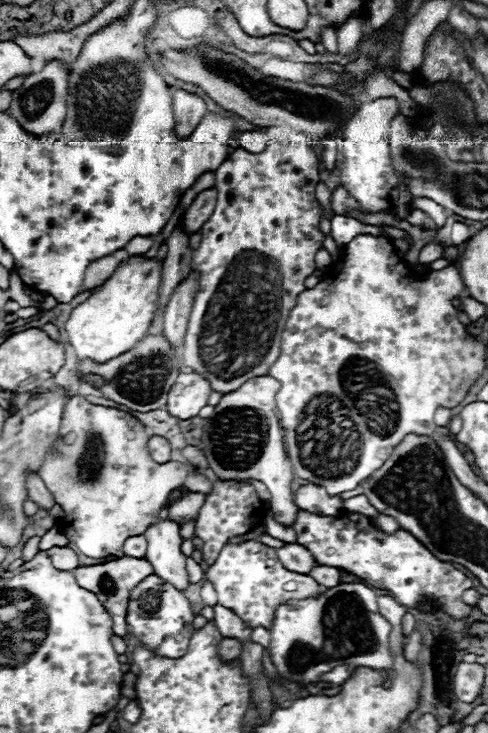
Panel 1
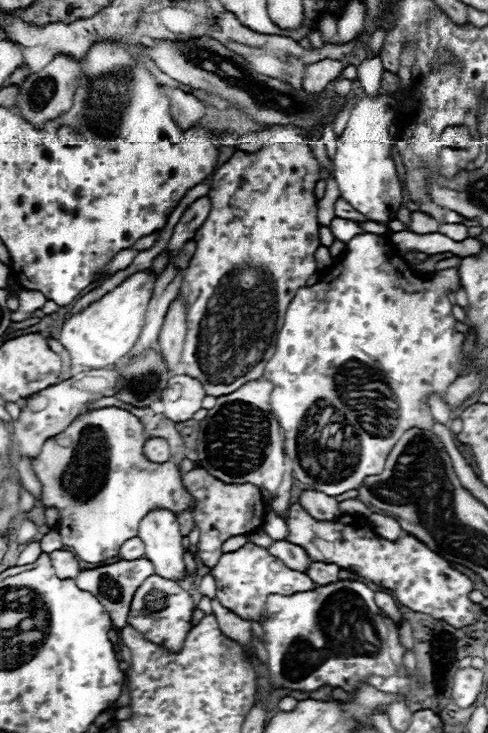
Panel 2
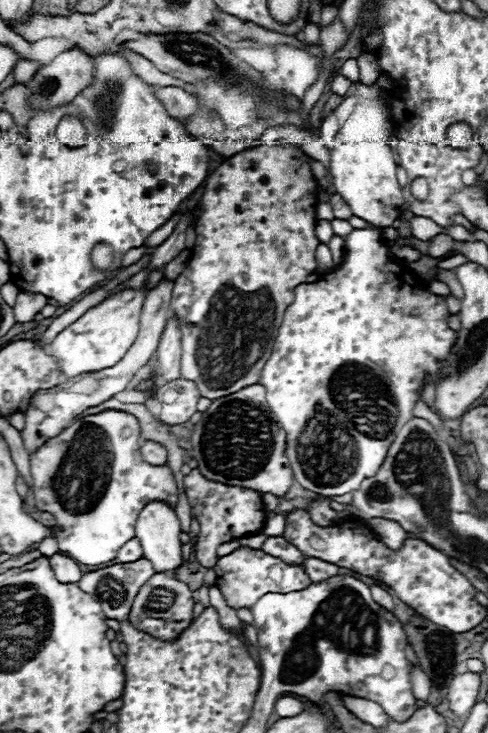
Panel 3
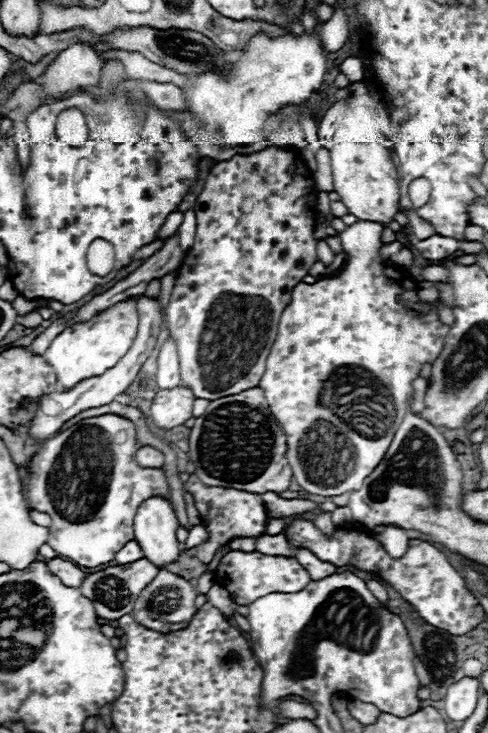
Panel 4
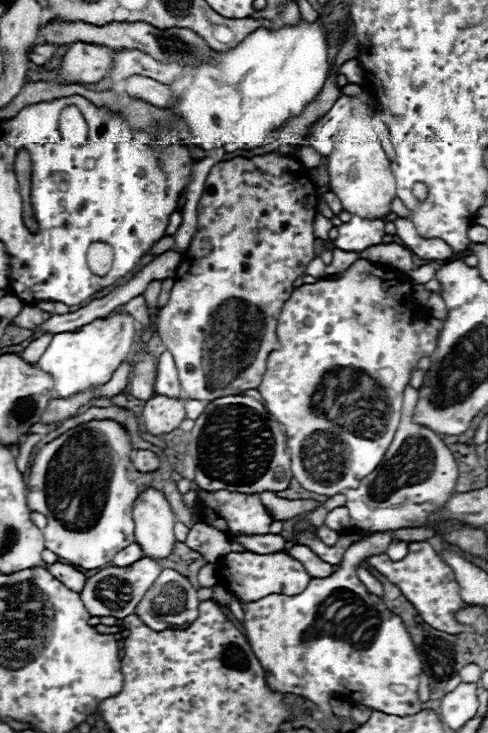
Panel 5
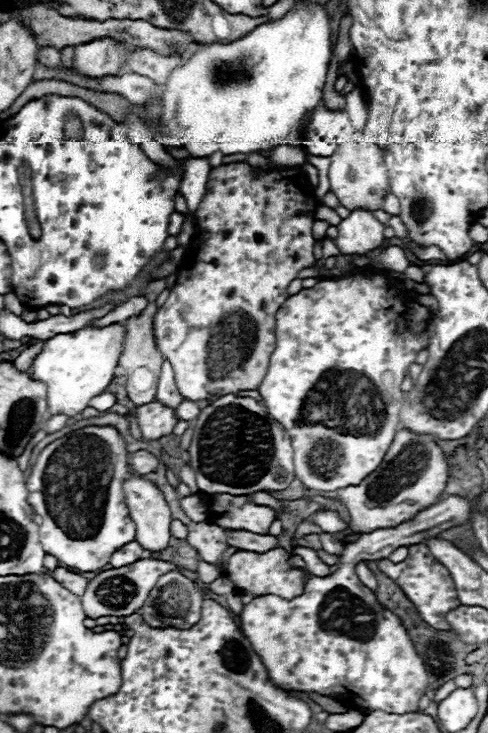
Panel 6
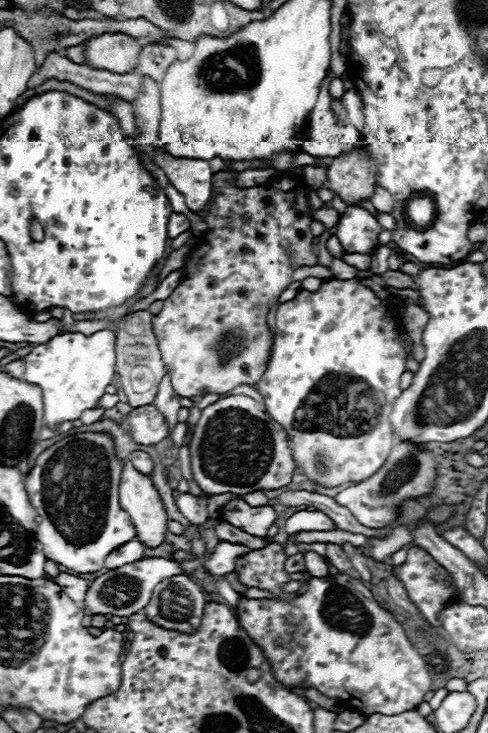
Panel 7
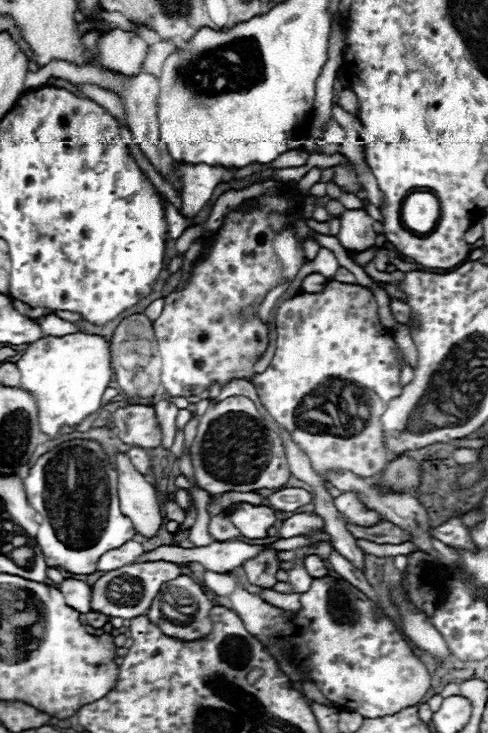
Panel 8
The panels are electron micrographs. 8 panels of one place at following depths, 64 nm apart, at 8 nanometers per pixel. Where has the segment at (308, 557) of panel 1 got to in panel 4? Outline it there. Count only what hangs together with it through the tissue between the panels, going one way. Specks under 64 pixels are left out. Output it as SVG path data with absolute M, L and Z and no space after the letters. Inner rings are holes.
M276 534L276 536L260 536L258 542L256 542L256 550L262 552L262 554L268 554L268 556L286 556L286 558L292 558L294 552L286 540L284 534Z

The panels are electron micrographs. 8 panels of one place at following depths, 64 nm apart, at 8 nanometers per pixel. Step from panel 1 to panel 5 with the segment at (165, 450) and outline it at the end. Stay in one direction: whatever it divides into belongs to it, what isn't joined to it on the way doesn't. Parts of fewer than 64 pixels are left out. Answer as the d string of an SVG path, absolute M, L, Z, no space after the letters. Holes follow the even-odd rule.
M136 450L136 454L132 456L132 464L140 472L154 472L160 468L160 456L152 450Z

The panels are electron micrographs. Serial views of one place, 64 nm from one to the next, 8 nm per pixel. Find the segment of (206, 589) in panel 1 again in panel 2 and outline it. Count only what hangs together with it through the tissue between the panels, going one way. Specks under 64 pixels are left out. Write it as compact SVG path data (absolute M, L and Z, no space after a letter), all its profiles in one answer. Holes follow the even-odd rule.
M207 574L202 578L200 589L203 592L204 596L214 599L216 597L216 585L215 580L211 574Z

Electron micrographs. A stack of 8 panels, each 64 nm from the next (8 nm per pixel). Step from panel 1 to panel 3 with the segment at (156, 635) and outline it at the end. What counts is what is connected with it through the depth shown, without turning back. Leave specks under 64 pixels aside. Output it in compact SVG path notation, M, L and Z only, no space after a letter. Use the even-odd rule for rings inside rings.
M154 574L136 594L128 620L138 630L142 630L158 640L170 642L170 640L176 640L192 624L192 608L194 608L194 598L186 584L182 584L180 580L176 580L174 576L168 576L168 574Z

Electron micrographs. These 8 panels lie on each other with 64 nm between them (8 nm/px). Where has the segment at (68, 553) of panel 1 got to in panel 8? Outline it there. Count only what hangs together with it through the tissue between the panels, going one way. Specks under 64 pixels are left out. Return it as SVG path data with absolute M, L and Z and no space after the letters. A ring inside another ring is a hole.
M64 578L58 584L58 588L64 594L68 606L78 610L80 614L90 612L90 594L92 594L92 588L86 582L74 580L74 578Z

